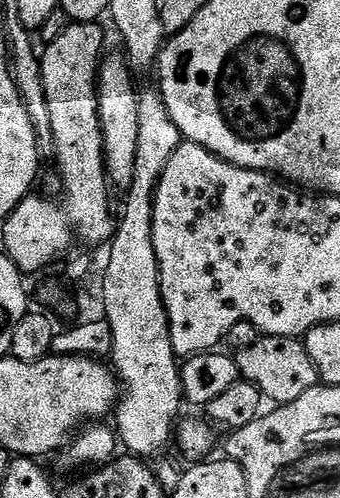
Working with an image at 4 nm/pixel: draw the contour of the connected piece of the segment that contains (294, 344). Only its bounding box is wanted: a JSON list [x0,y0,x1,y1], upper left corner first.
[236,335,319,406]

